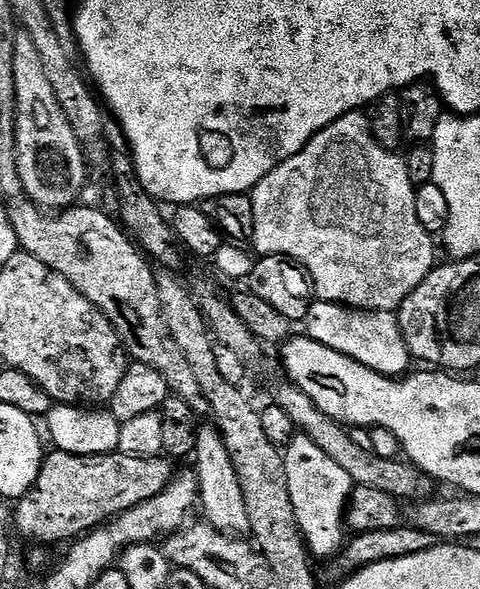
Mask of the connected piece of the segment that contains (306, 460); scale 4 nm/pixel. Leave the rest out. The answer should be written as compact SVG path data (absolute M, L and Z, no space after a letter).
M293 436L290 444L283 450L284 466L286 467L286 483L290 487L290 503L294 503L294 515L298 519L298 527L304 535L308 552L313 558L332 557L341 552L346 545L346 510L354 488L353 481L318 444L311 441L308 436Z

